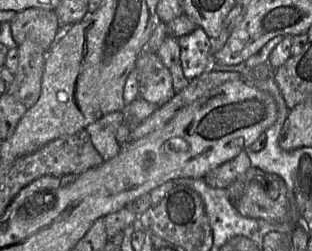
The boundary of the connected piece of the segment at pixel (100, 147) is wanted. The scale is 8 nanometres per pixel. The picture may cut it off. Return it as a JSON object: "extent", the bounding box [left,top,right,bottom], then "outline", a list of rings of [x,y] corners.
{"extent":[86,111,125,161],"outline":[[[119,111],[103,116],[86,127],[86,132],[103,161],[120,153],[122,145],[117,142],[116,131],[124,123],[125,112]]]}

